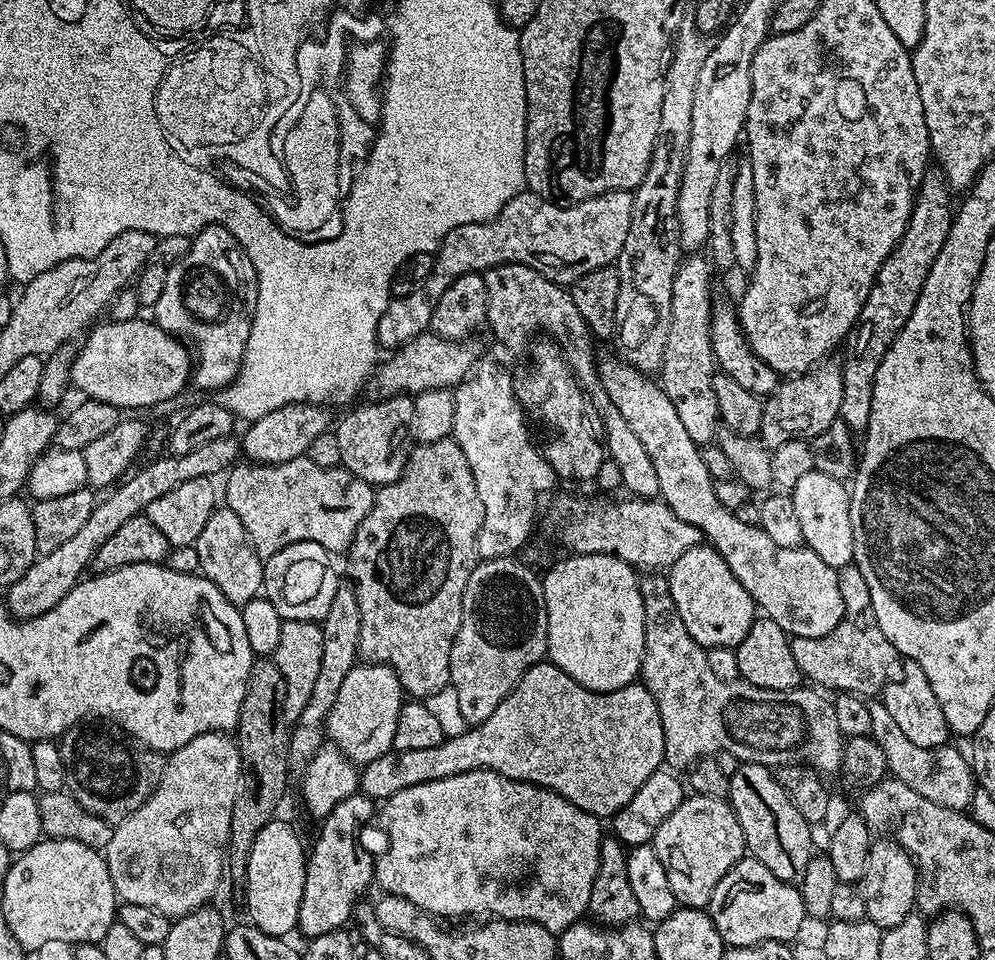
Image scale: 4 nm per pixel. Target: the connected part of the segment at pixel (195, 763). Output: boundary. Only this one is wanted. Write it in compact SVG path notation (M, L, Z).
M207 732L202 734L198 738L186 742L186 746L182 746L176 752L171 753L167 757L164 773L154 790L154 794L150 794L147 802L142 806L138 806L138 810L134 810L134 814L130 814L113 827L110 842L107 848L103 849L102 855L106 863L108 863L110 878L114 882L114 890L117 897L125 904L150 906L154 910L166 914L169 918L179 918L190 914L194 910L205 907L211 901L208 899L219 890L220 879L225 879L226 876L226 849L228 847L228 835L230 834L230 818L234 814L234 802L240 797L242 781L245 779L245 776L246 769L244 763L240 760L240 749L237 741L231 735L223 732Z

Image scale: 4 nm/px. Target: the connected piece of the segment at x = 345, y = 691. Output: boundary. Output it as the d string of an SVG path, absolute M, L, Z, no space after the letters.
M358 662L346 674L334 706L324 723L327 739L346 754L346 758L357 766L374 762L382 754L393 751L394 729L398 727L398 714L406 702L404 687L396 671L389 664Z

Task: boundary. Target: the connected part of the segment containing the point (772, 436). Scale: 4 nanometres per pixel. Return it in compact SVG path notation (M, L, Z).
M821 362L808 372L798 376L781 379L775 392L763 401L762 426L758 439L771 450L782 446L782 442L806 440L811 442L815 436L822 434L830 422L840 415L842 406L842 372L839 363Z

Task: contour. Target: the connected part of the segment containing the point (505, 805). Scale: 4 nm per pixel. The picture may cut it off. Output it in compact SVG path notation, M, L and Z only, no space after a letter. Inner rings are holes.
M483 768L482 770L470 770L466 774L454 774L450 778L438 778L434 782L422 782L418 786L406 786L406 790L398 790L398 794L394 794L389 800L383 801L378 808L378 820L380 816L380 824L384 827L384 832L388 835L388 845L384 848L381 856L377 855L374 860L374 884L381 893L397 896L398 898L406 898L406 902L414 902L414 906L418 906L421 910L428 913L433 918L441 918L440 916L484 916L480 918L495 918L497 920L529 920L538 926L546 926L546 930L557 934L564 932L577 923L587 913L588 903L590 902L590 890L594 886L594 874L598 874L598 858L600 857L600 842L602 839L602 831L600 832L601 821L597 817L586 814L586 810L578 810L578 806L574 806L570 802L566 802L566 798L562 798L558 794L554 794L545 788L539 788L533 784L526 782L518 782L506 778L497 772L491 772Z

